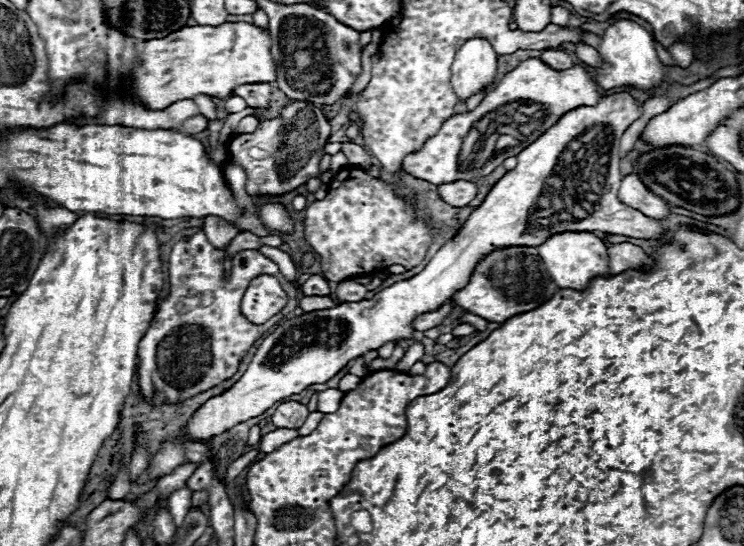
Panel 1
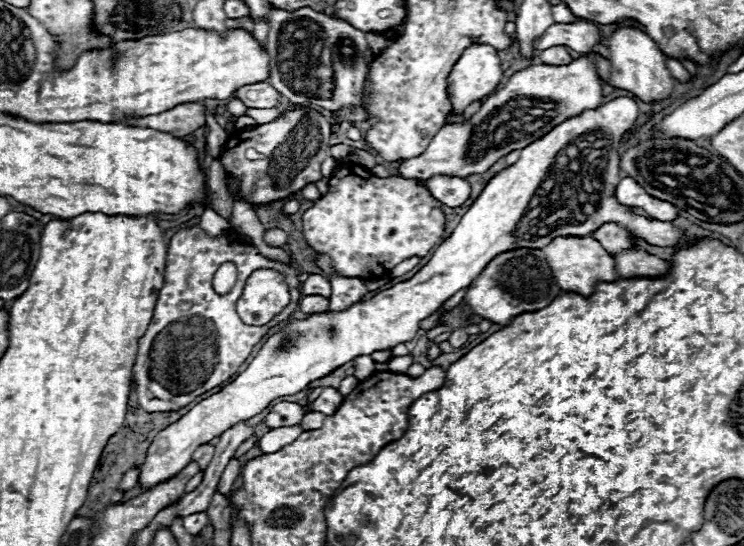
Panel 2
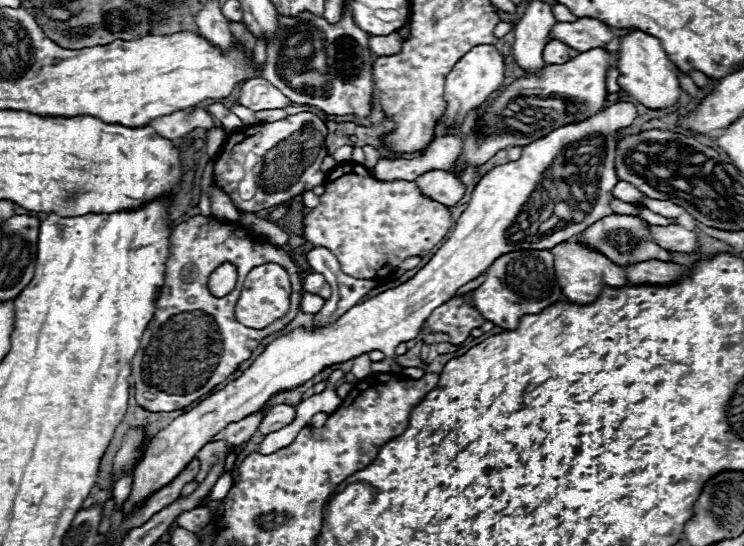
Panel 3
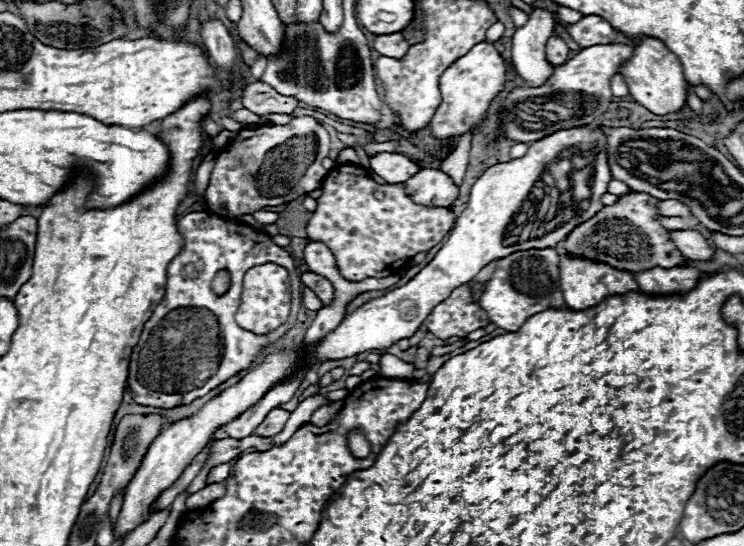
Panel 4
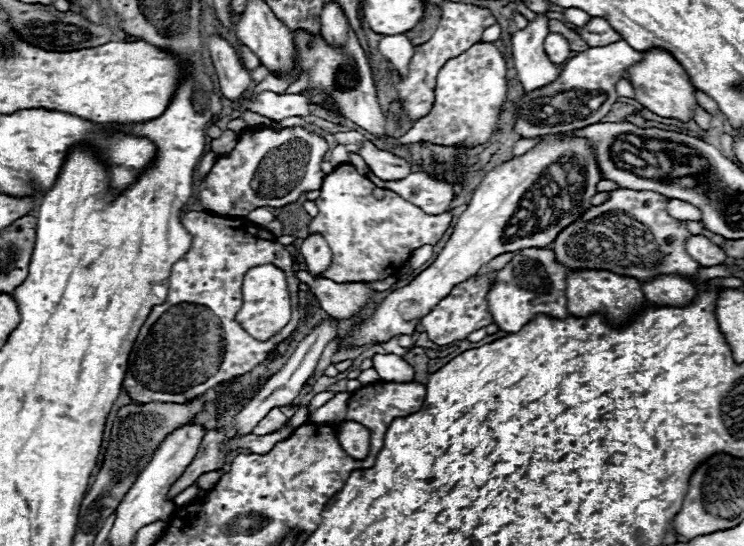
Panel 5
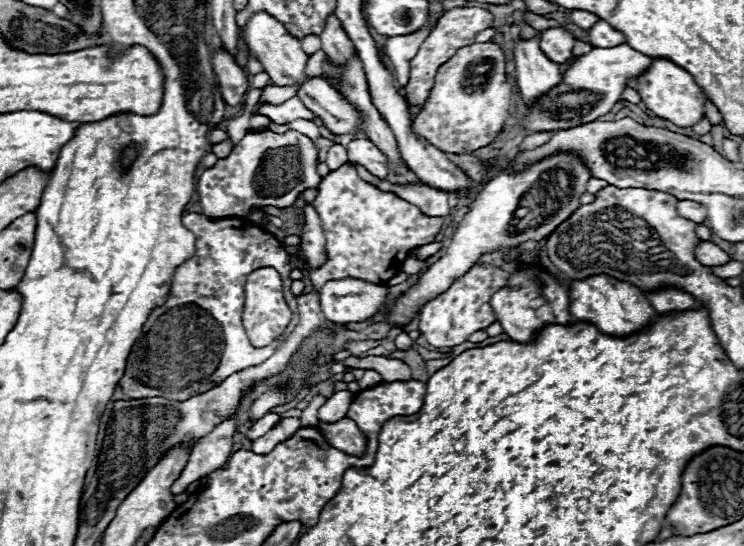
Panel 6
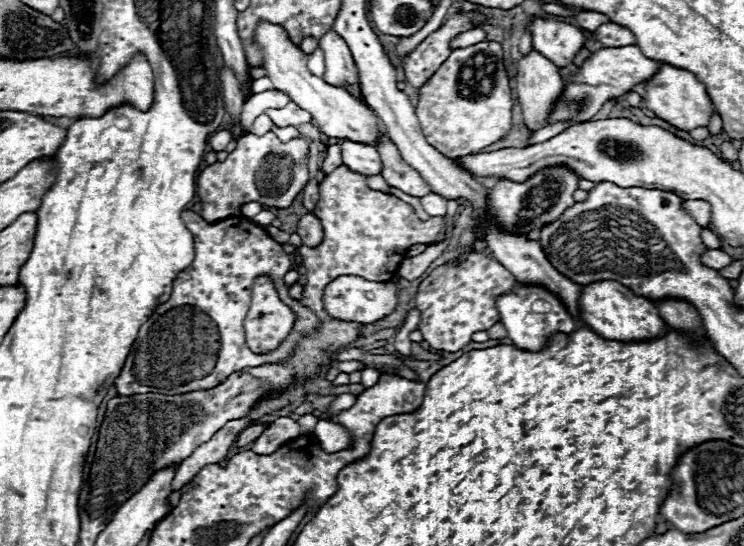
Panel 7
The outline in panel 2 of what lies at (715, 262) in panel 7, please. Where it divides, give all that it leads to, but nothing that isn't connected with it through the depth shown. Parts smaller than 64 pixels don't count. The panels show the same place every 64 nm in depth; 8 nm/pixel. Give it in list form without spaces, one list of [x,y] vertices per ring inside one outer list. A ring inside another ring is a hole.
[[[620,96],[564,120],[540,140],[528,144],[514,166],[498,172],[486,184],[452,236],[436,248],[430,262],[418,274],[346,310],[316,312],[304,320],[286,324],[264,342],[250,366],[232,384],[202,400],[178,422],[158,432],[140,466],[140,484],[152,488],[172,478],[192,460],[196,446],[260,414],[274,398],[296,394],[310,382],[328,376],[358,356],[410,342],[420,330],[420,320],[436,312],[458,290],[470,286],[482,268],[502,252],[514,248],[544,248],[558,236],[588,236],[606,222],[618,222],[626,232],[654,246],[666,248],[680,244],[686,238],[682,230],[670,222],[638,216],[614,196],[620,180],[620,138],[638,114],[638,104],[628,96]]]

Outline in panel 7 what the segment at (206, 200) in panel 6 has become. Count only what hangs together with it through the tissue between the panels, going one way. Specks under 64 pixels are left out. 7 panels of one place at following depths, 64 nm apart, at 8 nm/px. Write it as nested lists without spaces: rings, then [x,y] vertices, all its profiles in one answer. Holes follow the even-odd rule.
[[[266,132],[266,136],[244,134],[224,162],[216,162],[200,172],[196,192],[202,202],[202,218],[218,222],[228,216],[240,216],[246,202],[288,208],[310,180],[308,152],[308,140],[302,136],[280,142],[274,132]]]

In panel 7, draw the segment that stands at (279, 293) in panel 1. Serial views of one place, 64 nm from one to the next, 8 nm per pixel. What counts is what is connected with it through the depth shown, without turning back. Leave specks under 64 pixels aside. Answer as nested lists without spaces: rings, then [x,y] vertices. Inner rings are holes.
[[[256,276],[252,282],[252,300],[250,300],[250,310],[244,320],[244,332],[246,332],[246,344],[252,352],[264,354],[274,350],[292,330],[296,320],[296,314],[280,300],[272,278],[268,276]]]

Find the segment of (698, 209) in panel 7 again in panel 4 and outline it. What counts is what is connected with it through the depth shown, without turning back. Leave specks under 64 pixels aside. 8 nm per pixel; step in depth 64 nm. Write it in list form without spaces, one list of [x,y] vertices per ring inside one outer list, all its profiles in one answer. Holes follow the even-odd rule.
[[[662,200],[658,202],[658,212],[662,216],[690,216],[690,208],[678,200]]]

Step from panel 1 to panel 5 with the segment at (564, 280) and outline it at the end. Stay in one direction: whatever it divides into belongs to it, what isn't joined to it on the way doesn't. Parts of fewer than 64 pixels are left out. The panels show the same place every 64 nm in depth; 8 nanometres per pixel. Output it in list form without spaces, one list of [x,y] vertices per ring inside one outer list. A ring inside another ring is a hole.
[[[568,270],[566,272],[566,306],[574,316],[588,316],[594,312],[604,312],[606,318],[618,326],[624,324],[634,312],[646,304],[640,282],[628,276],[618,276],[606,270]]]

